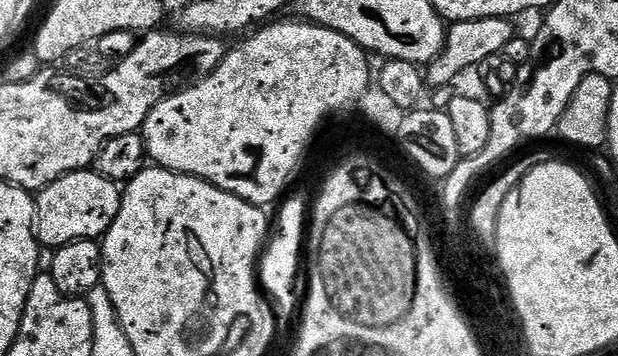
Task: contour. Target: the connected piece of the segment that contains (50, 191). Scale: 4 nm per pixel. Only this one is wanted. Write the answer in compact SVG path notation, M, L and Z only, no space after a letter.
M81 170L68 172L53 184L39 189L36 201L36 238L45 249L55 250L66 246L75 240L99 241L110 230L114 218L120 209L122 188L117 181L107 180L106 177L95 170Z

